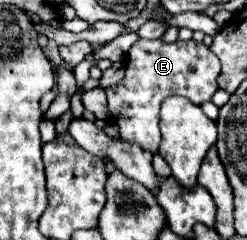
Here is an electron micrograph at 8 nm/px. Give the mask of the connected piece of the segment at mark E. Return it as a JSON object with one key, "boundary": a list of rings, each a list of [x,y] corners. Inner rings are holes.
{"boundary":[[[138,39],[128,51],[124,79],[106,89],[108,109],[110,109],[110,115],[112,115],[114,123],[120,129],[120,137],[124,141],[138,143],[140,147],[144,147],[144,151],[158,153],[158,145],[160,145],[158,121],[160,121],[160,105],[162,105],[162,101],[172,97],[172,95],[179,95],[190,99],[194,105],[202,105],[204,101],[210,101],[210,97],[218,89],[218,85],[216,85],[218,73],[220,73],[220,61],[216,59],[216,55],[204,43],[198,43],[194,39],[190,39],[190,41],[174,41],[174,43],[166,43],[162,39]]]}

